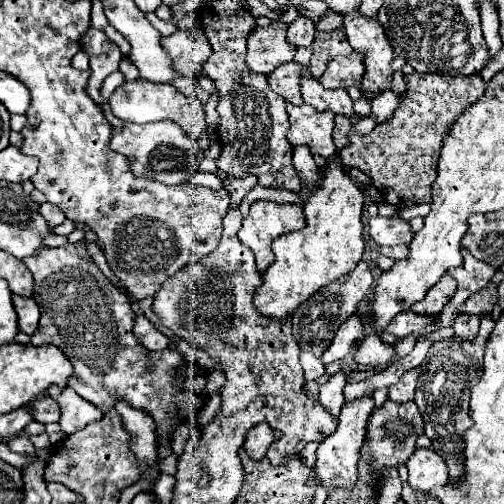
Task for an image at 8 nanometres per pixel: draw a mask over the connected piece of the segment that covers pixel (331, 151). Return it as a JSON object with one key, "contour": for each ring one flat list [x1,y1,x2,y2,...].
{"contour":[[286,105,286,111,290,115,290,131,288,141,292,145,308,145,312,153,322,157,334,157,336,145,332,141,332,129,334,129,334,117,336,113,330,111,316,111,310,105]]}

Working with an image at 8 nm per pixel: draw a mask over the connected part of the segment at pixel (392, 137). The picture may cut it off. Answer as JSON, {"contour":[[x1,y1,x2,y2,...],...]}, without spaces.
{"contour":[[410,73,406,75,408,91,402,97,400,107,396,109,394,117,382,125,376,125,376,129,370,135,358,135,350,131,350,147,344,147,340,151,340,159,346,167,358,167,364,175,370,177,370,183,382,191,384,201,402,209,416,203,430,203,430,185,436,179,436,167,438,157,442,149,442,137,450,131,450,125,458,119,458,113,464,113,472,103,476,103,484,91,486,83,480,79,480,75,440,75,440,73]]}

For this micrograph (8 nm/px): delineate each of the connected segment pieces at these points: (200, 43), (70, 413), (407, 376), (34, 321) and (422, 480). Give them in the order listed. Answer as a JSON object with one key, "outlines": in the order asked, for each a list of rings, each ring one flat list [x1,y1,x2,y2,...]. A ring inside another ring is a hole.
{"outlines":[[[200,21,192,29,176,29,172,35,162,37,162,47,170,53,174,69,190,79,196,79,204,61,212,55,212,47,200,27]],[[50,385,48,395,60,405,62,409,62,417,60,417,60,427,66,435,76,433,78,429,84,429,88,423,92,421,100,421,102,419,102,411,98,407,94,407,92,403,88,403,86,399,82,399,76,391,72,391,70,387,66,389,58,389,58,385]],[[410,369,404,373,404,377,390,387,390,393,388,393,388,399,390,401,396,401,396,403,404,403,404,401,412,401,414,399,416,385,418,379,418,373,420,369]],[[12,295,12,303,18,313,18,329,32,335,38,329,38,319,40,319,40,311,38,311,36,301,32,297]],[[416,449,410,455,406,467,410,467,408,483,416,491,430,493,434,487,448,483,448,469,444,459,432,449]]]}

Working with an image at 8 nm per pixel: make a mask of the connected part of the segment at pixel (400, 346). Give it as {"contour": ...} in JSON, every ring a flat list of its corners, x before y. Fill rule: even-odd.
{"contour":[[413,334,400,340,403,341,397,341,395,343,396,355,394,355,394,359,392,359,392,363,408,355,412,351,416,343,416,337]]}

